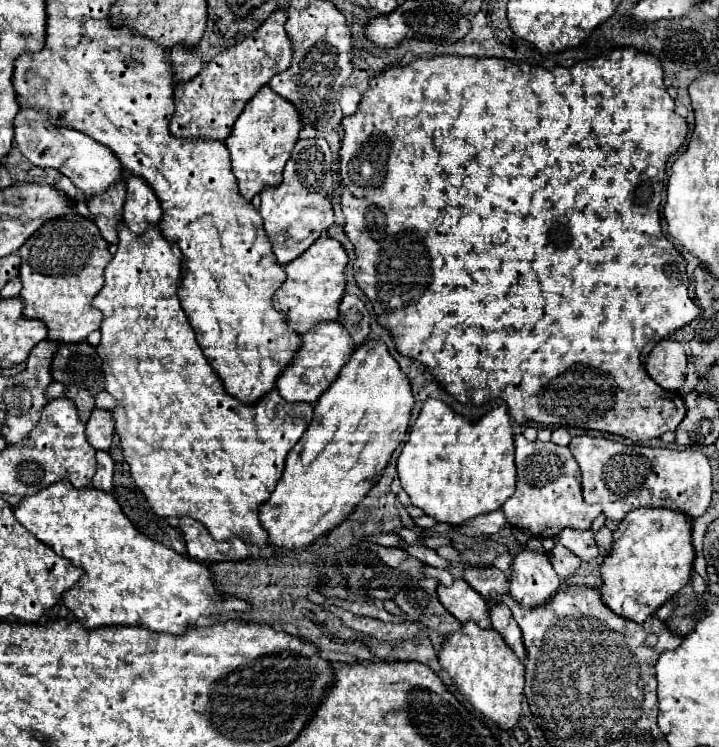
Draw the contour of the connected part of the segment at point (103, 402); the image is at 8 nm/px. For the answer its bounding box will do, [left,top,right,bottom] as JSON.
[96,390,118,410]

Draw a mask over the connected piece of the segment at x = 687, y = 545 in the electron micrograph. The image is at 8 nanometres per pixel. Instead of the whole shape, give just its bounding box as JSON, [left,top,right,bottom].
[600,510,696,622]

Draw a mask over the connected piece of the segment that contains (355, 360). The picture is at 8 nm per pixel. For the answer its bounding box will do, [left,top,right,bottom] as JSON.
[260,338,414,550]

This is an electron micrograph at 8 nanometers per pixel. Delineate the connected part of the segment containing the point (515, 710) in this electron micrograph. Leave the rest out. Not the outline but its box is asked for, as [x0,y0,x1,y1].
[438,622,524,730]

